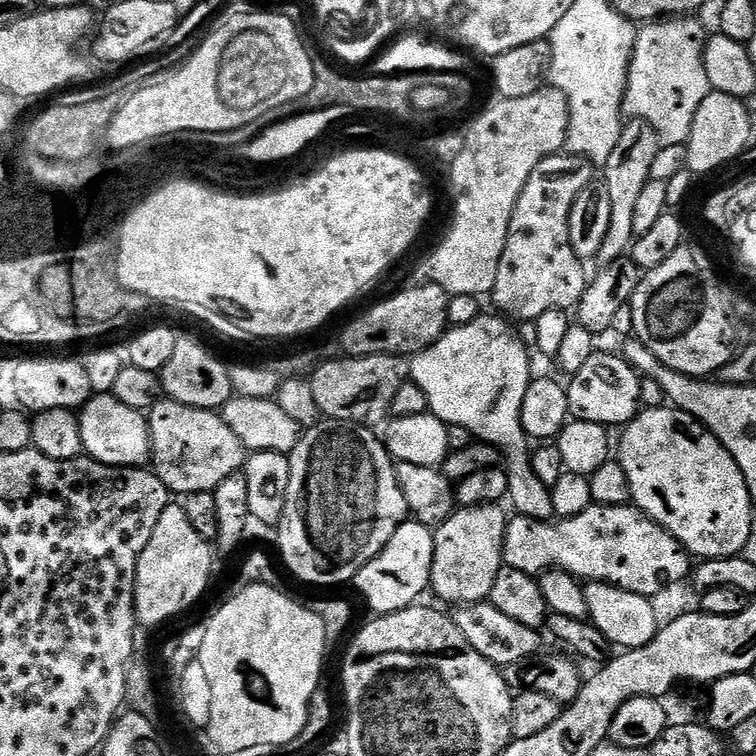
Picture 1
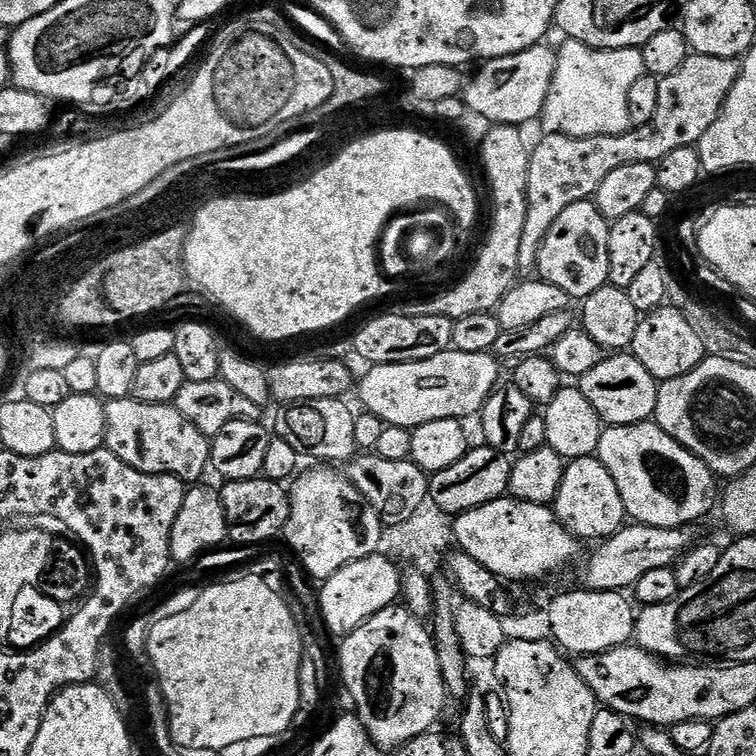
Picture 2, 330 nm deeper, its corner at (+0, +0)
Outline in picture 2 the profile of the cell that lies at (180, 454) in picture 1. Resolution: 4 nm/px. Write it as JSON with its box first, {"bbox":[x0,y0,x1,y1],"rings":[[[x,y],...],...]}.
{"bbox":[105,398,212,482],"rings":[[[131,398],[126,400],[110,400],[105,403],[106,438],[108,451],[114,453],[126,466],[134,466],[134,470],[146,474],[170,474],[185,482],[200,482],[204,471],[209,471],[212,462],[212,446],[209,437],[198,430],[191,422],[186,422],[182,414],[172,404],[143,404]]]}

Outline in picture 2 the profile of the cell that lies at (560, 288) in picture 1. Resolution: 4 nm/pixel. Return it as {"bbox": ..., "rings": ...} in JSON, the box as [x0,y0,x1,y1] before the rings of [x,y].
{"bbox":[518,54,740,274],"rings":[[[689,54],[679,70],[674,70],[674,74],[660,77],[658,110],[654,110],[654,118],[650,118],[646,126],[632,128],[617,136],[578,138],[566,134],[541,135],[541,140],[531,149],[530,174],[526,178],[526,230],[522,232],[522,247],[518,250],[518,266],[521,273],[528,274],[531,273],[528,271],[536,268],[536,259],[540,256],[542,242],[546,234],[550,234],[550,226],[558,222],[562,210],[566,210],[566,206],[574,202],[592,200],[598,190],[598,185],[612,171],[626,166],[629,162],[646,162],[657,165],[662,158],[666,158],[666,154],[671,154],[674,150],[699,145],[702,134],[706,134],[706,130],[710,130],[710,126],[718,122],[726,98],[730,90],[734,90],[734,82],[738,82],[740,77],[740,65],[739,59]]]}

